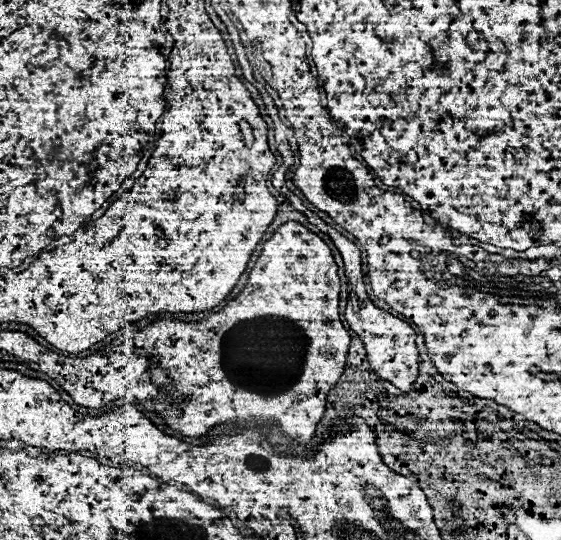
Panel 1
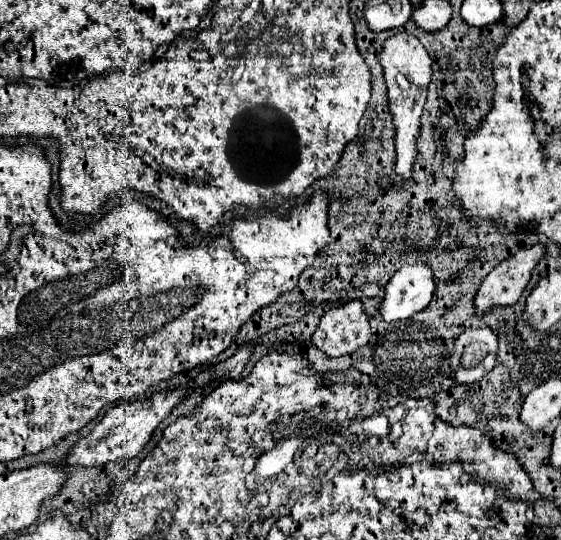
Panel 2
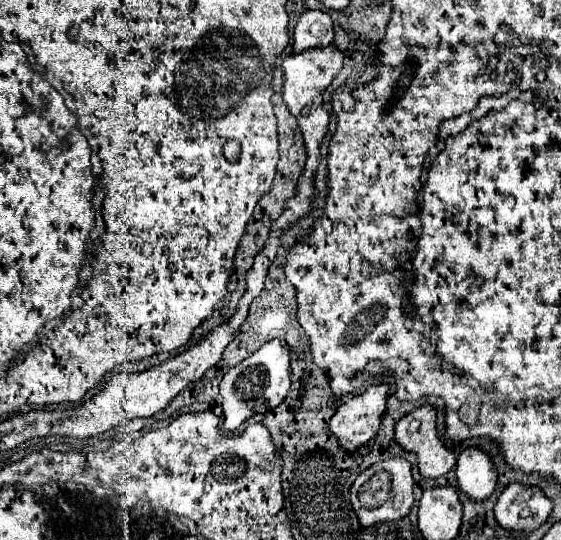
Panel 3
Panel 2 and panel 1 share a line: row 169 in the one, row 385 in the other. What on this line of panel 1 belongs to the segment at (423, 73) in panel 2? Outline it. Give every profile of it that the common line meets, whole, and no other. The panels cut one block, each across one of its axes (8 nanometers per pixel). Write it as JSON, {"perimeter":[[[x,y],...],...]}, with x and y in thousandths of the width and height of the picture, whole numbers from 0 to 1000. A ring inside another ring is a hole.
{"perimeter":[[[531,378],[531,389],[542,393],[556,415],[563,415],[578,433],[585,433],[585,437],[595,444],[599,459],[606,463],[606,470],[610,470],[610,478],[613,478],[617,515],[624,519],[624,522],[620,522],[620,526],[624,526],[624,548],[620,548],[620,563],[617,563],[613,585],[617,585],[620,604],[624,604],[624,607],[642,622],[642,630],[649,633],[652,652],[656,652],[656,667],[660,667],[667,689],[670,689],[677,700],[699,707],[706,719],[727,726],[727,722],[734,719],[734,711],[742,707],[742,700],[745,700],[745,667],[749,667],[749,659],[745,659],[745,644],[742,644],[742,637],[738,637],[742,615],[738,615],[720,593],[713,593],[713,589],[706,589],[706,585],[699,585],[699,581],[692,581],[692,578],[684,578],[684,574],[677,574],[674,567],[663,563],[663,556],[660,556],[656,544],[652,544],[652,530],[649,530],[649,522],[645,522],[642,463],[635,459],[635,452],[624,448],[620,441],[613,441],[610,433],[602,433],[592,419],[585,419],[574,404],[567,404],[560,393],[553,393],[553,389],[542,385],[538,378]]]}

